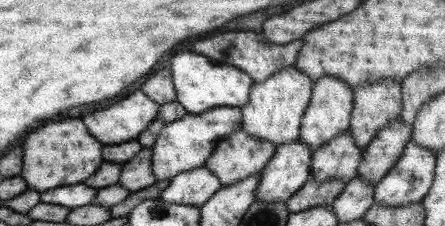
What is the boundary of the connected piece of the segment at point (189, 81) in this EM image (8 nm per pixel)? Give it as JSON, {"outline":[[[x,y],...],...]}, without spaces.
{"outline":[[[177,54],[171,58],[171,80],[176,101],[187,114],[201,114],[217,106],[235,106],[238,109],[248,101],[252,80],[238,68],[212,61],[201,54]]]}

